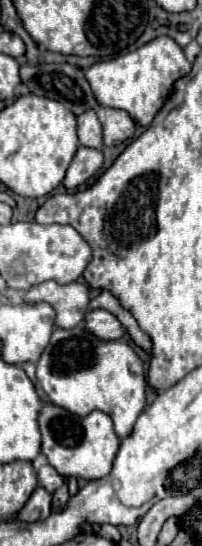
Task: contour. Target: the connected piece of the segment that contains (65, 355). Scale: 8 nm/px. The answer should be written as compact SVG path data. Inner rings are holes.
M84 327L54 329L50 345L36 363L36 379L50 403L78 417L86 417L96 409L110 415L118 437L126 437L132 431L134 421L144 409L146 379L142 359L122 339L100 341Z

